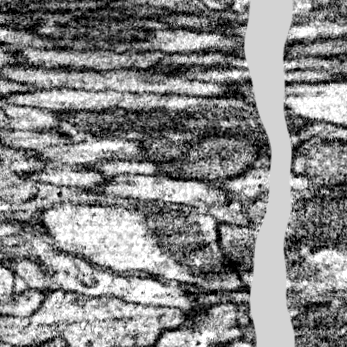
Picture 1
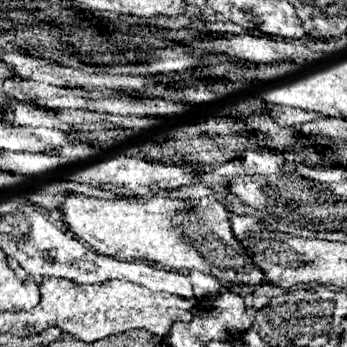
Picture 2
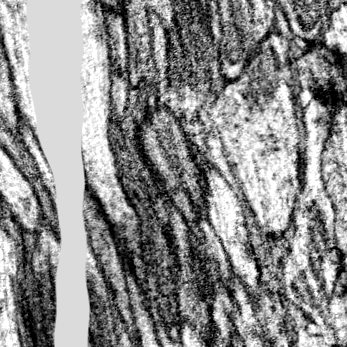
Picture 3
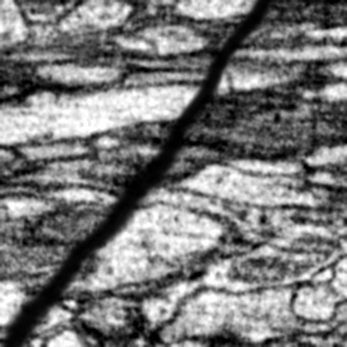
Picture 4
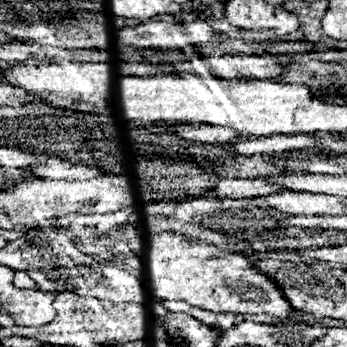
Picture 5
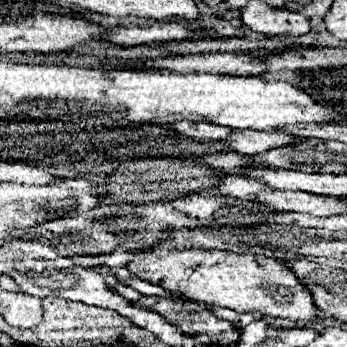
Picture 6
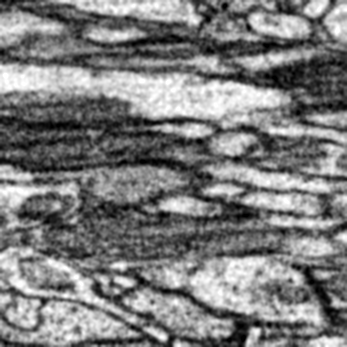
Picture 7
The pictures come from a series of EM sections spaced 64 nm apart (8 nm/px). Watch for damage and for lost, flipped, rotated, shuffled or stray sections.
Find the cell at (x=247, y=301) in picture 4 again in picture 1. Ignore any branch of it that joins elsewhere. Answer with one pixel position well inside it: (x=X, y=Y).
(x=87, y=325)

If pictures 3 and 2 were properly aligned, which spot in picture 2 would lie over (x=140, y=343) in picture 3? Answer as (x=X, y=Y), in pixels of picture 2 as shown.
(x=39, y=87)

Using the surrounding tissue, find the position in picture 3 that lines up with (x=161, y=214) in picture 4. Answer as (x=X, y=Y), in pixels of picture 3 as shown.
(x=245, y=167)

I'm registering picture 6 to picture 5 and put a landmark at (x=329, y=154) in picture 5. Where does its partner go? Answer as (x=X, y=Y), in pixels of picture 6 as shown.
(x=339, y=152)

